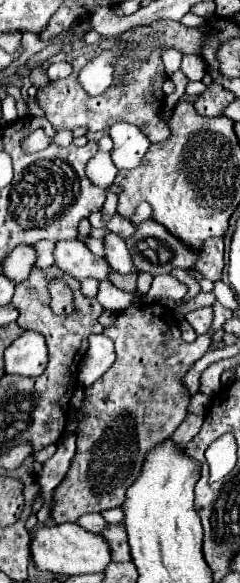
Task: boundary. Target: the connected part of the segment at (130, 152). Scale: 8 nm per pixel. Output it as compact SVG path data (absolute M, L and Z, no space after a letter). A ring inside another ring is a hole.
M120 123L118 127L124 129L124 133L122 133L122 139L118 139L118 141L114 139L114 147L112 147L110 155L112 155L114 165L120 171L132 171L142 163L148 147L150 147L150 141L140 133L140 129L136 125Z

